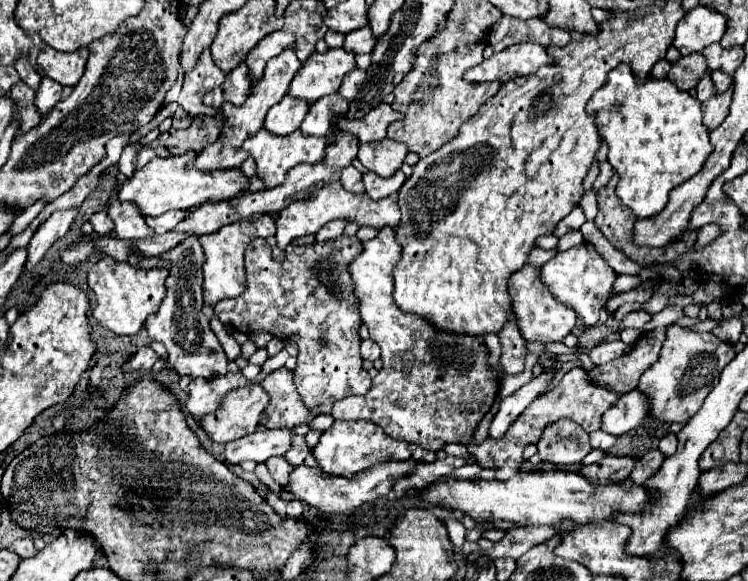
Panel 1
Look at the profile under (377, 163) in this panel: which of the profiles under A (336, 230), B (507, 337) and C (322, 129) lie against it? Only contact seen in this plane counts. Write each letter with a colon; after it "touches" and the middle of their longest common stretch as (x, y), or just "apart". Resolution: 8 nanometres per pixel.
A: apart
B: apart
C: apart

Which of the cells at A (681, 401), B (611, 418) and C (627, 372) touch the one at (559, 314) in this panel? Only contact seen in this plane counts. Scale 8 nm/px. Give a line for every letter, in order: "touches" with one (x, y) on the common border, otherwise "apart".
A: apart
B: apart
C: apart

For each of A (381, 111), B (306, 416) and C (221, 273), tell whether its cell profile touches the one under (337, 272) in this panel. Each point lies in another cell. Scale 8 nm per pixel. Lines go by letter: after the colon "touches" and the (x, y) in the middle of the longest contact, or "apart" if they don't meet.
A: apart
B: touches (303, 400)
C: touches (245, 272)

